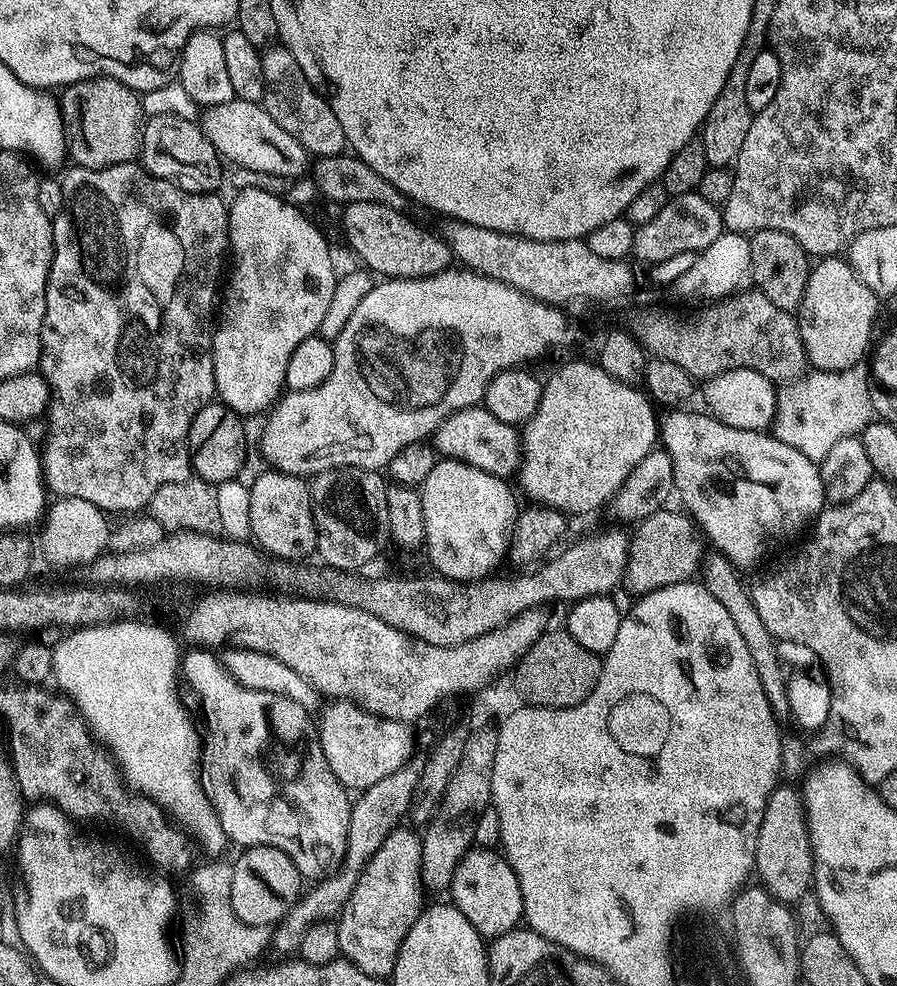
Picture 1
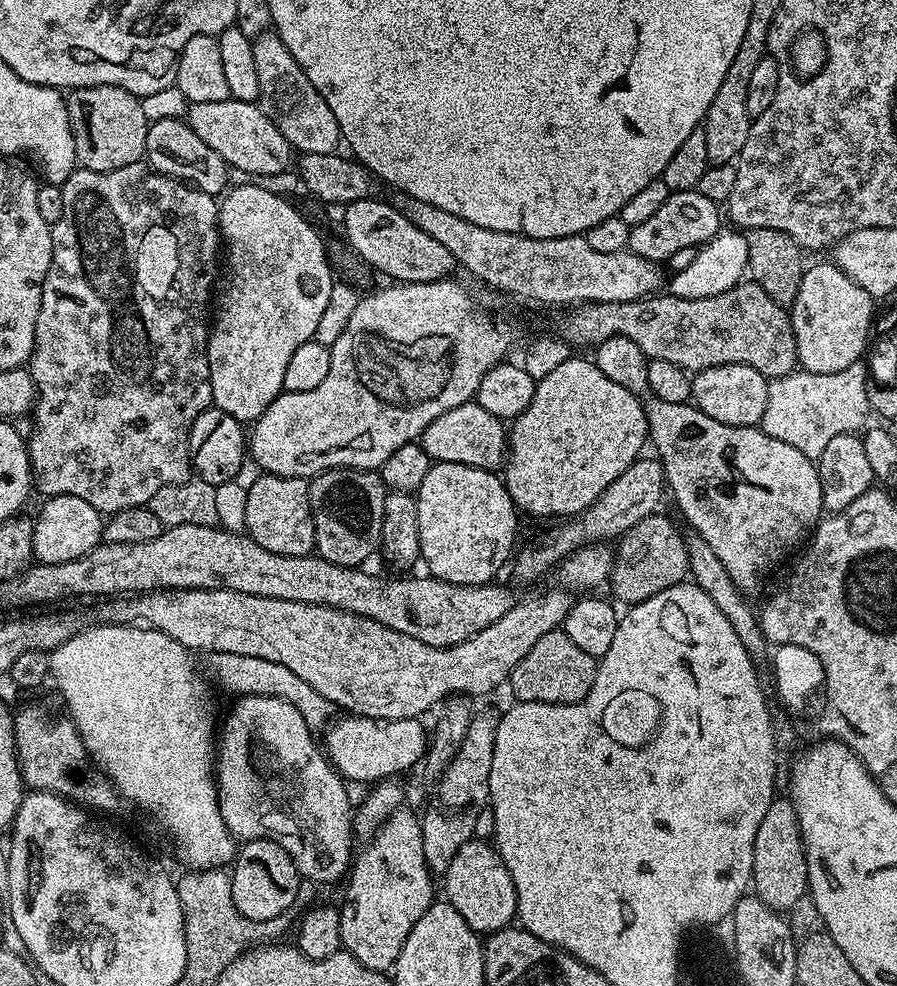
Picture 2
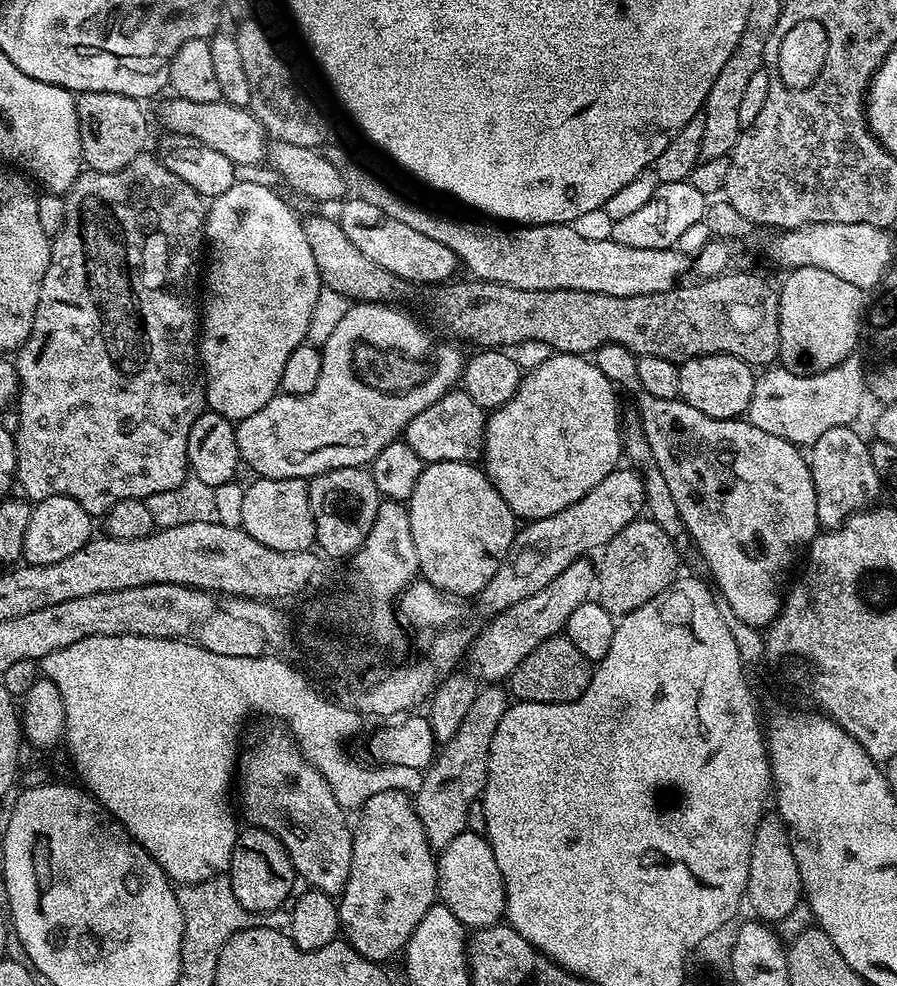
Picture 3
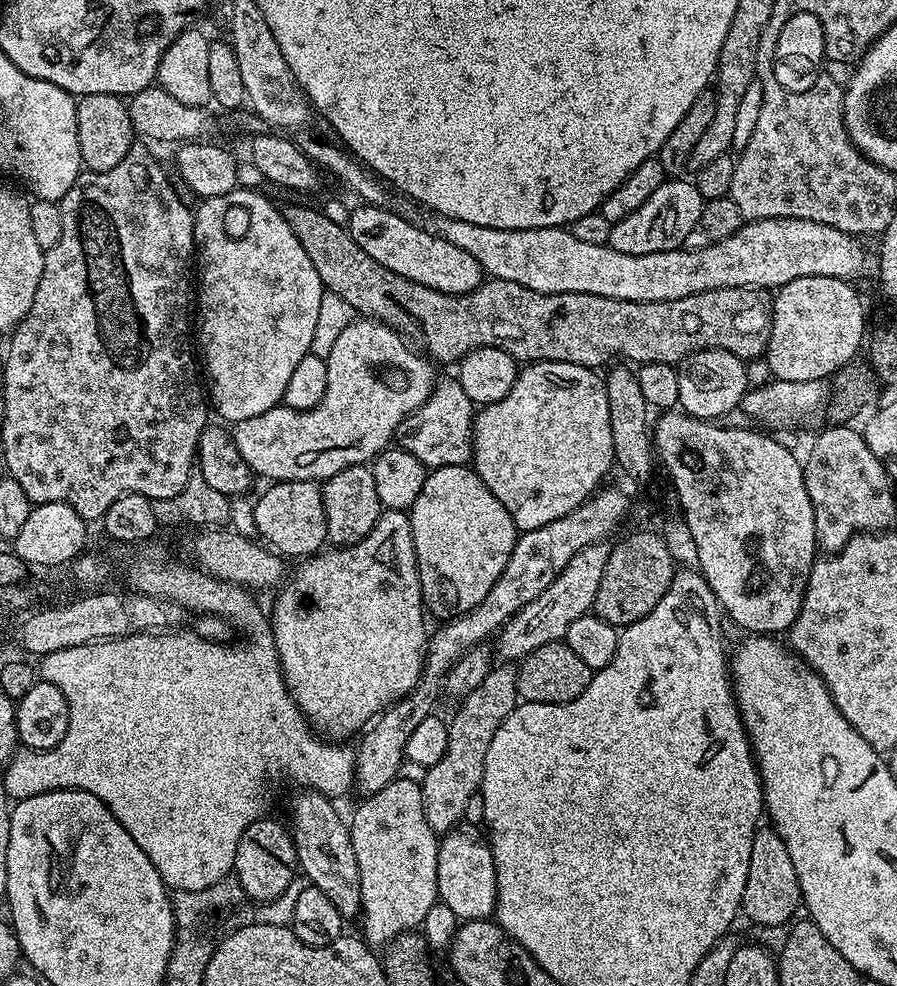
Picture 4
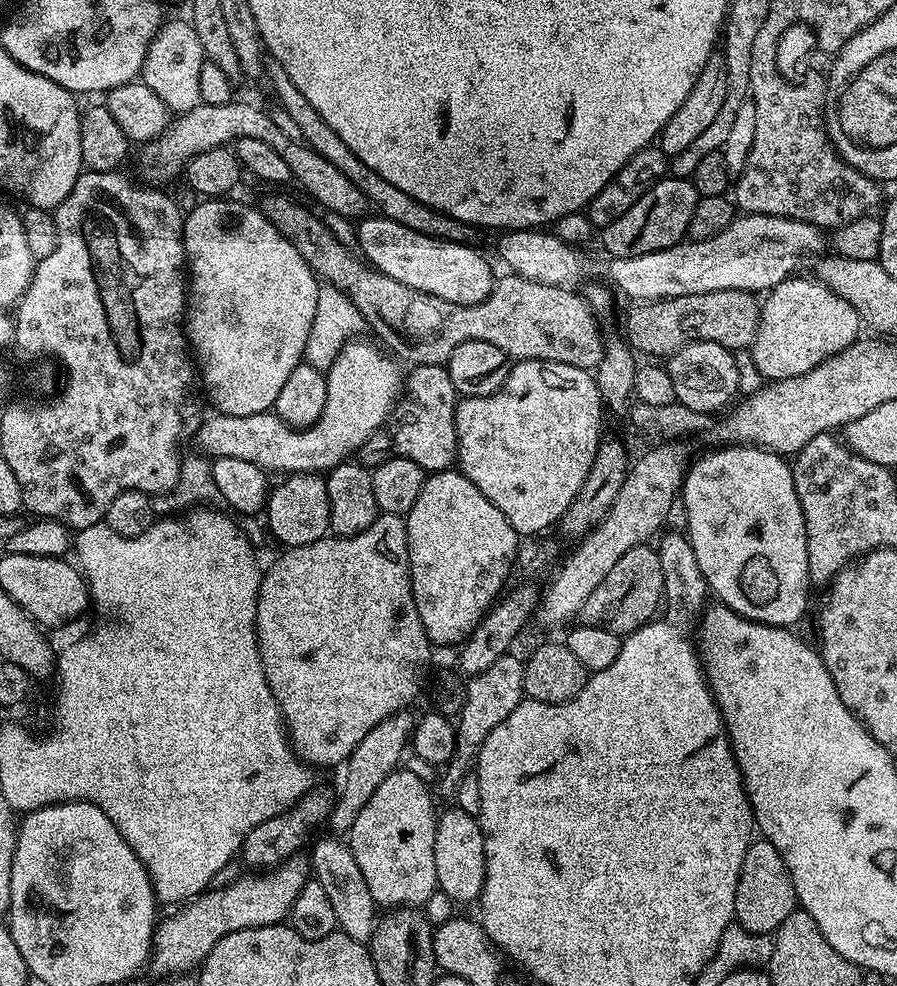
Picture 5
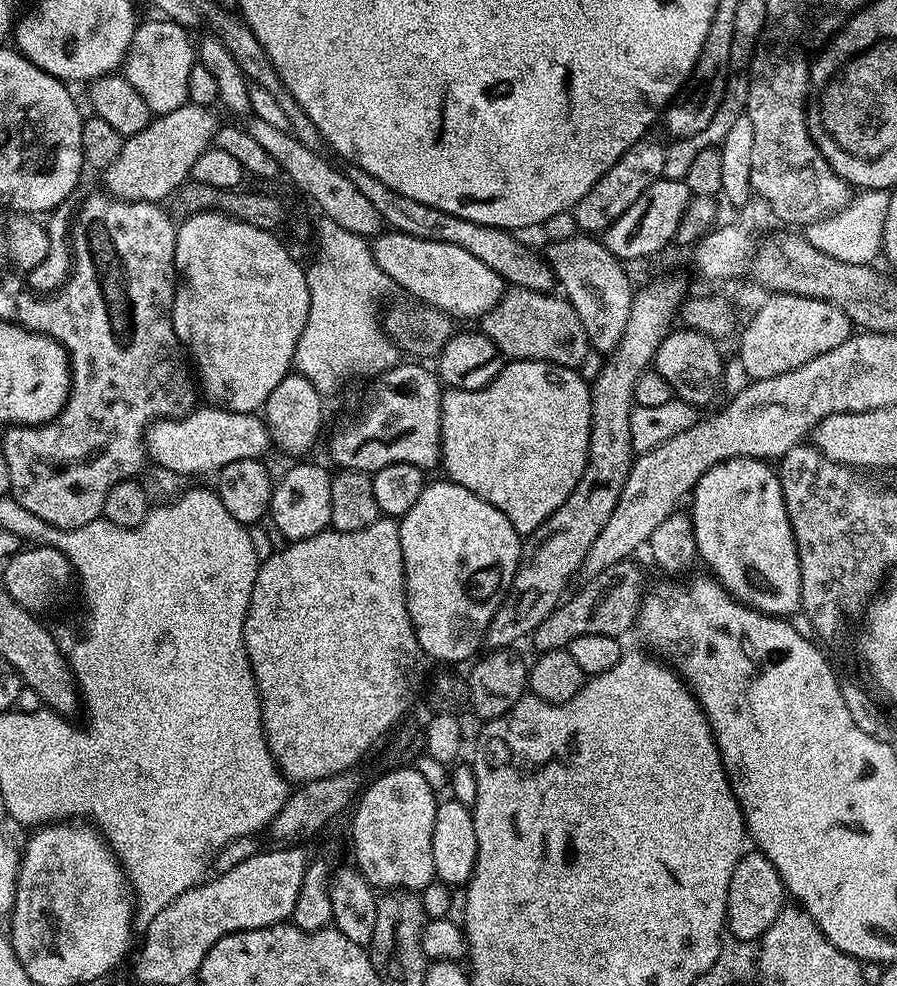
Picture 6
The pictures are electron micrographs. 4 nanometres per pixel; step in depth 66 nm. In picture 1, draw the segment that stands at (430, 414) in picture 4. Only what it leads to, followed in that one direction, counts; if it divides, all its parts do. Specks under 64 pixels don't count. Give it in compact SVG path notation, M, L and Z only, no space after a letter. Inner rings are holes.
M483 406L458 410L454 414L450 414L450 418L446 418L436 427L434 447L441 457L449 460L461 460L478 470L486 470L486 474L494 474L501 478L515 477L519 473L522 463L521 433L513 425L498 422L498 418L494 418L494 414L490 414L490 410Z

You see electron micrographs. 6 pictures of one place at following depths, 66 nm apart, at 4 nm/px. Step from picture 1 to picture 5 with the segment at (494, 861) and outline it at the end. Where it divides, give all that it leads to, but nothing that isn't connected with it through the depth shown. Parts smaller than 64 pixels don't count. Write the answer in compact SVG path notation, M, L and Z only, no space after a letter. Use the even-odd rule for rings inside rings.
M455 806L441 811L436 817L434 834L434 874L436 886L457 905L479 901L486 878L484 835L477 817Z

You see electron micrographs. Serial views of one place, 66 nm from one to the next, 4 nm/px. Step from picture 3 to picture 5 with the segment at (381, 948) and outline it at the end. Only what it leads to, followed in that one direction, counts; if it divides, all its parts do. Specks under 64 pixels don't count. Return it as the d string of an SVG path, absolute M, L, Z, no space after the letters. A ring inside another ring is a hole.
M397 770L383 779L366 806L358 811L346 843L370 886L370 898L381 909L423 906L430 894L438 891L434 874L434 834L438 808L432 805L429 785L410 774Z

